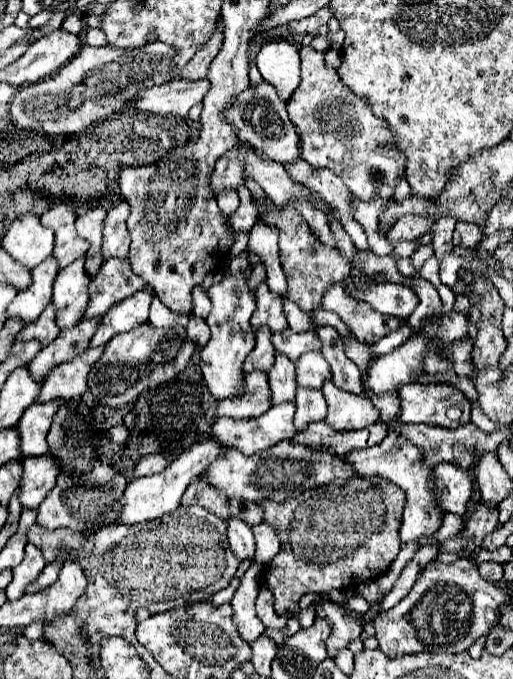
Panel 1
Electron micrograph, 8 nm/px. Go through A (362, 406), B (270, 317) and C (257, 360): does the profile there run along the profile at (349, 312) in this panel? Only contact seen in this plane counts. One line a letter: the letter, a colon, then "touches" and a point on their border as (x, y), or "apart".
A: apart
B: apart
C: apart

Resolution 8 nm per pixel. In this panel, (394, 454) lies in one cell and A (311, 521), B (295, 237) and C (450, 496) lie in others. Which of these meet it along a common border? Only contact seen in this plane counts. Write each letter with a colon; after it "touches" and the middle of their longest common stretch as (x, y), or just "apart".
A: touches (404, 500)
B: apart
C: touches (436, 491)

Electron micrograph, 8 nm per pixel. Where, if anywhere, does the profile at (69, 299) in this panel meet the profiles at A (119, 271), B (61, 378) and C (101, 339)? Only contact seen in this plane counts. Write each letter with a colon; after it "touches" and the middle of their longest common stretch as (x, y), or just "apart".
A: touches (88, 297)
B: apart
C: apart

